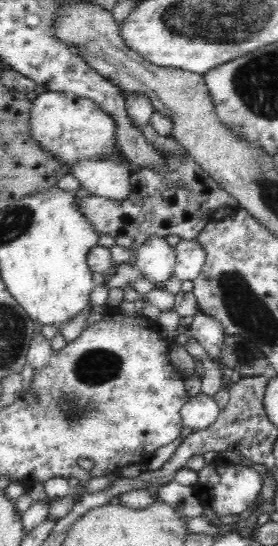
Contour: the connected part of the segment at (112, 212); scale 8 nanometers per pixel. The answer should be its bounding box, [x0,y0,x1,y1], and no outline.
[76,149,241,252]

